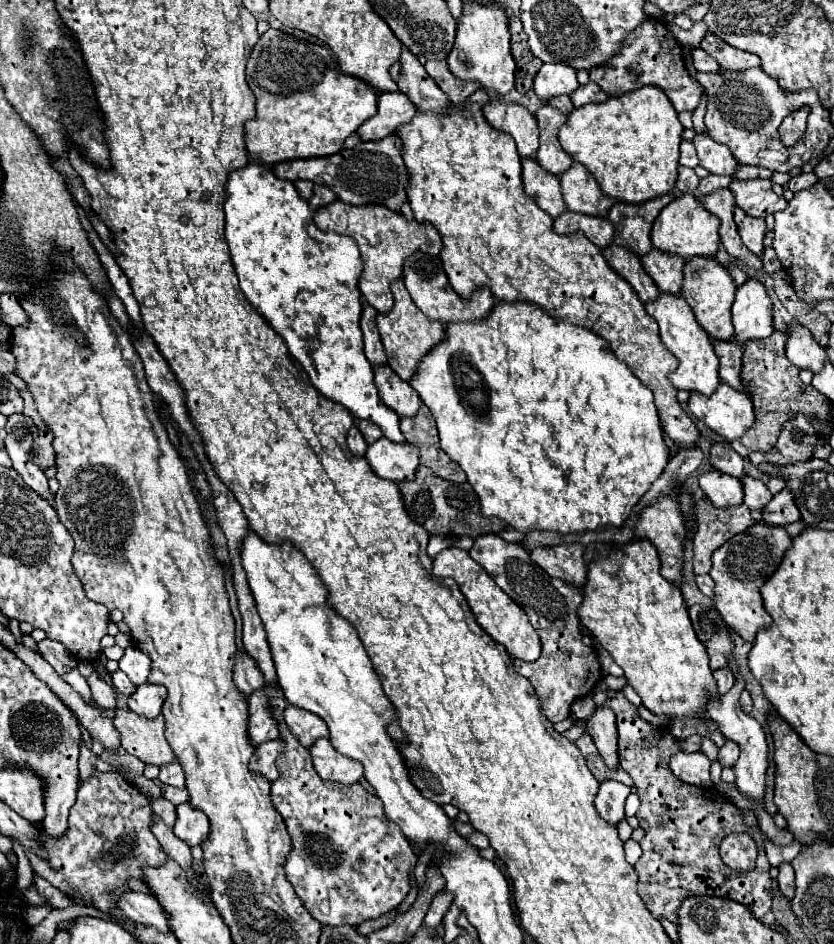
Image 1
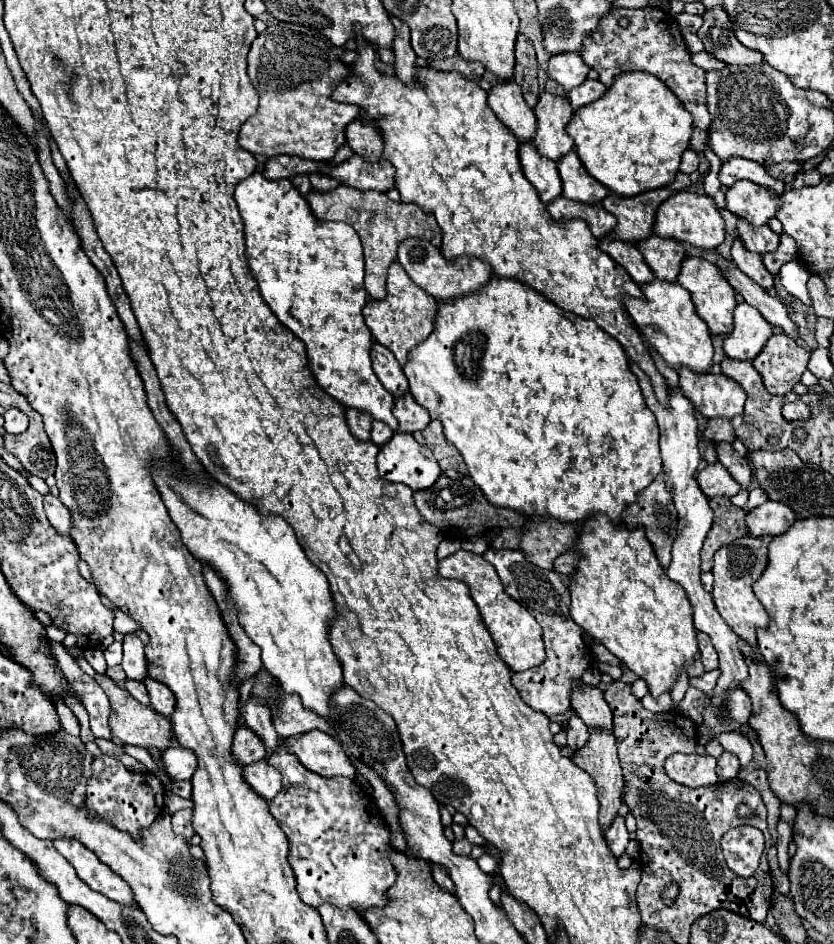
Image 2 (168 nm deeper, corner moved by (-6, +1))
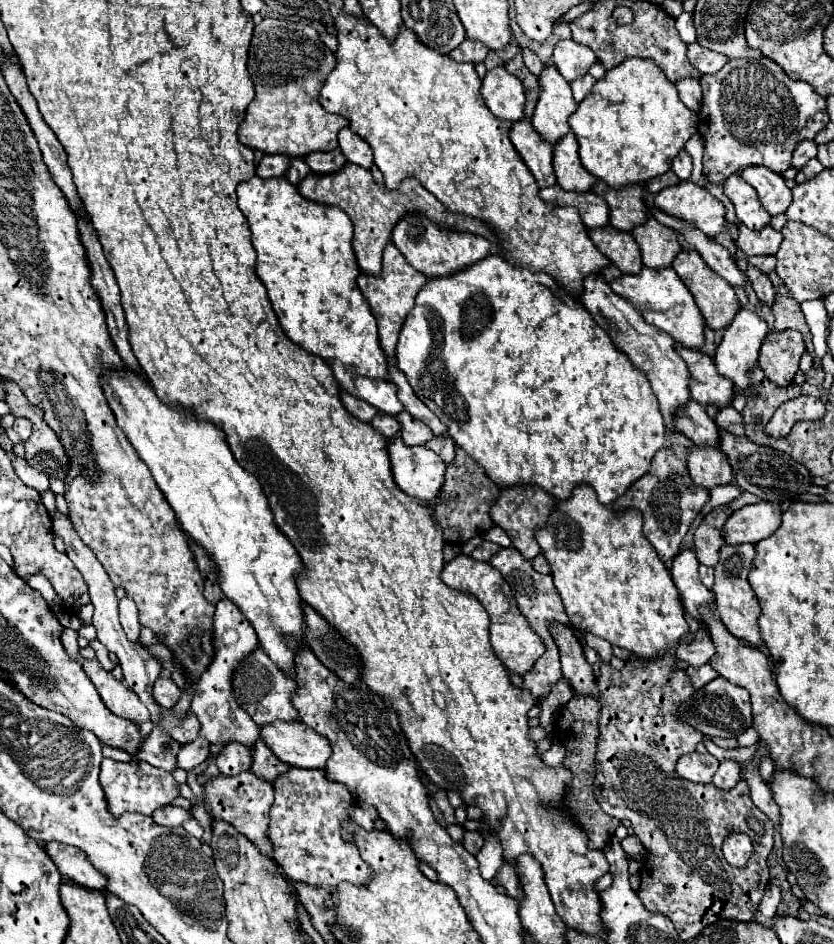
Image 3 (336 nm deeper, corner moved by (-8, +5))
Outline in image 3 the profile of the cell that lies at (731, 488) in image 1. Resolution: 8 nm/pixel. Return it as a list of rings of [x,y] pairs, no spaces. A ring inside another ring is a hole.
[[[695,446],[689,450],[687,462],[693,482],[707,490],[731,484],[733,480],[733,470],[721,450],[705,450],[705,446]]]

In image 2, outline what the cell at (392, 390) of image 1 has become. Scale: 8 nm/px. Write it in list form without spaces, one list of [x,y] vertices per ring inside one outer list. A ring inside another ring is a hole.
[[[405,394],[405,396],[395,400],[393,414],[399,420],[399,430],[397,432],[401,432],[401,434],[419,432],[431,422],[427,410],[423,410],[423,406],[419,406],[411,394]]]

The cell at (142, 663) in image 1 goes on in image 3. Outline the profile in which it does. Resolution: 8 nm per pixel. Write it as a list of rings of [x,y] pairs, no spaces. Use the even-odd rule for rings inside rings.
[[[129,598],[119,600],[119,620],[121,620],[121,626],[123,626],[125,634],[127,634],[127,638],[129,638],[131,642],[137,642],[141,624],[139,624],[137,606],[135,606],[133,600],[129,600]]]

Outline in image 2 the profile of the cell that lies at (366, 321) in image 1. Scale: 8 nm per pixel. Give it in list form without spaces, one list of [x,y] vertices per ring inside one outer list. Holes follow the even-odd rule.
[[[377,342],[371,348],[371,360],[373,360],[373,370],[377,374],[377,378],[381,380],[381,384],[395,396],[399,398],[401,394],[409,392],[407,386],[407,378],[403,374],[401,364],[393,358],[391,350],[379,346]]]

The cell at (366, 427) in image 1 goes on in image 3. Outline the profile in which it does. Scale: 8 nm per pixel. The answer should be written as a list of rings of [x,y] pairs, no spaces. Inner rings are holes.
[[[381,412],[375,414],[375,418],[371,420],[371,426],[373,426],[379,434],[383,434],[387,440],[393,438],[393,436],[399,432],[399,422],[397,422],[393,416],[381,414]]]

